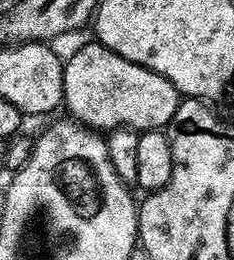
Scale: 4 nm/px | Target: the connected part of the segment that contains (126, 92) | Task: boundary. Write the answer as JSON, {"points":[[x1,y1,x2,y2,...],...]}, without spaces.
{"points":[[99,43,93,45,81,45,68,58,64,58,63,64,63,91,65,99,64,108,69,108,68,116,72,120,81,122,86,129,94,131,108,131,110,129,135,129,144,131,146,129,164,130,168,126,171,115,175,115,179,94,170,81,163,79,155,71,143,67,139,63,131,63,123,59,123,55,115,55,107,47]]}

